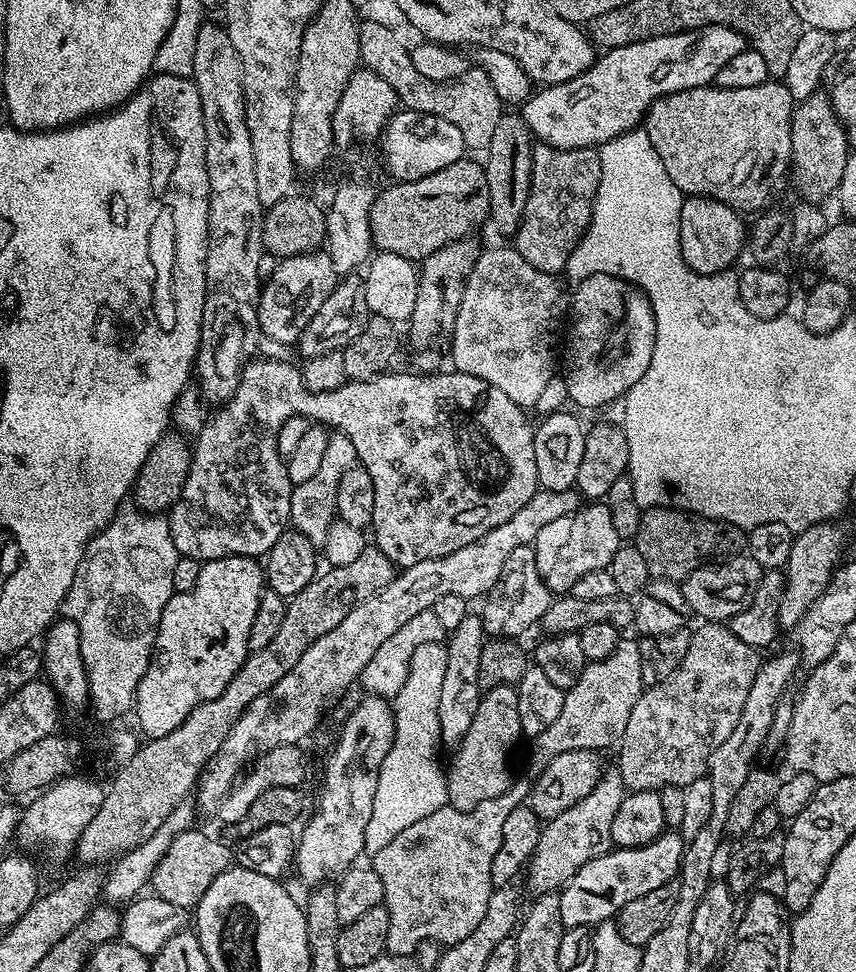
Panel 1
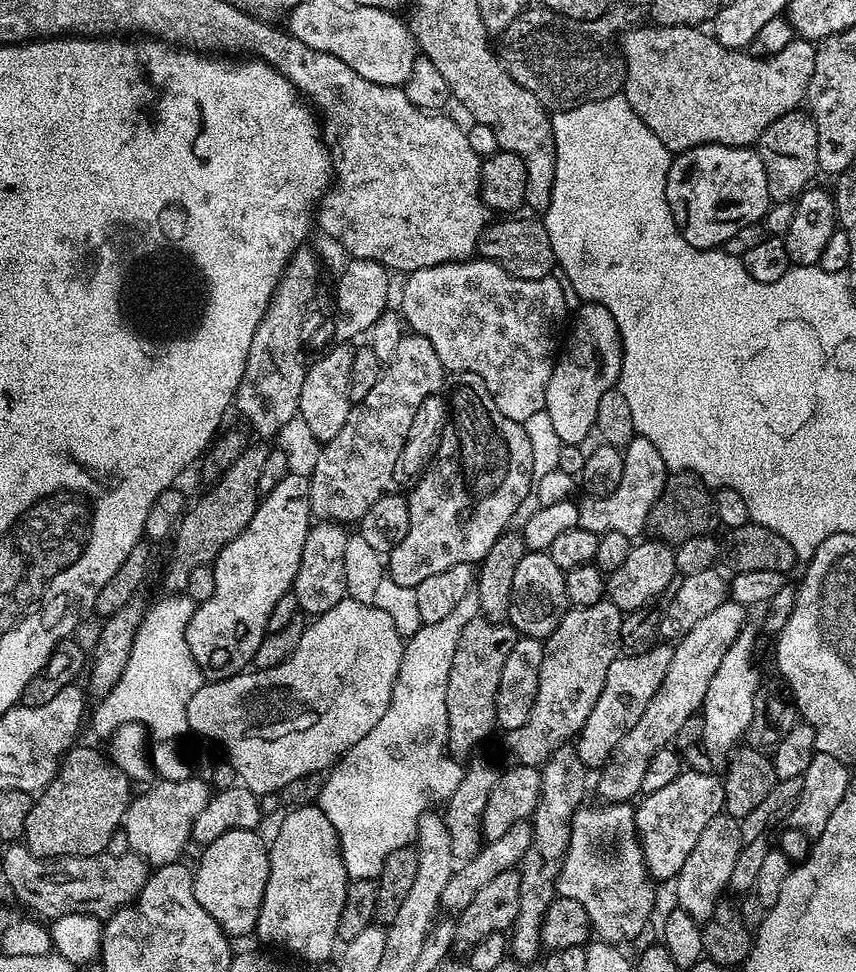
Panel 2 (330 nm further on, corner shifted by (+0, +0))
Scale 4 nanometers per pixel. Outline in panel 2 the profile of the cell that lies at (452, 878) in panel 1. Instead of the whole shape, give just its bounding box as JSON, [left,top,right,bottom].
[503,598,624,765]

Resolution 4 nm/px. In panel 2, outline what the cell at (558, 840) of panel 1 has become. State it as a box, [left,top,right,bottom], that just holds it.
[574,642,672,770]

